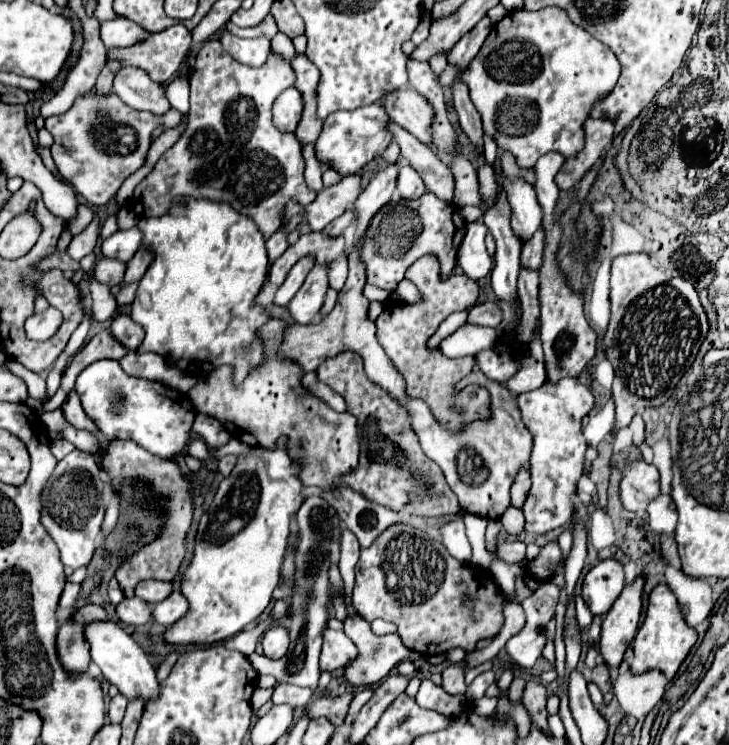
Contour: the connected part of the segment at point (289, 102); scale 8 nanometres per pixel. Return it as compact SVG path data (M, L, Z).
M289 87L277 97L277 103L273 103L273 125L283 133L291 133L297 127L301 113L301 93L295 87Z

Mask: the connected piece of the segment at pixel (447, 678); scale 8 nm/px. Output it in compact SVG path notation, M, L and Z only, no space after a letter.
M459 663L449 665L443 671L443 689L451 695L463 695L467 685L465 685L465 677L463 677L463 667Z

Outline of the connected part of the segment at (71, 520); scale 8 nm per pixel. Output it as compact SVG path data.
M73 451L65 459L57 463L45 491L41 493L43 513L41 523L49 531L51 539L57 543L61 551L63 565L71 569L79 569L81 565L89 565L95 553L95 541L101 533L101 523L105 515L105 503L101 499L103 479L101 479L101 465L93 455L83 451Z

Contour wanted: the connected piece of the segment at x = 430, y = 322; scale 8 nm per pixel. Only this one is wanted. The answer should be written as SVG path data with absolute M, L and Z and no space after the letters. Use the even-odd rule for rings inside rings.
M425 255L417 263L413 263L407 271L407 279L411 279L417 285L421 301L415 305L403 305L389 299L383 307L383 313L375 321L377 339L387 341L385 353L391 359L393 367L403 375L407 383L407 395L425 401L436 420L451 432L464 429L471 421L487 419L491 415L491 403L489 403L489 391L485 391L485 387L470 385L460 391L459 395L451 395L451 387L455 385L455 381L459 381L461 375L467 375L473 369L473 359L449 359L439 349L427 347L429 337L437 331L437 327L445 317L449 317L455 311L467 311L477 303L479 283L463 273L457 275L453 273L441 279L437 271L437 259L433 255Z

